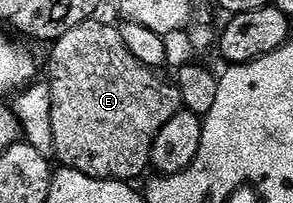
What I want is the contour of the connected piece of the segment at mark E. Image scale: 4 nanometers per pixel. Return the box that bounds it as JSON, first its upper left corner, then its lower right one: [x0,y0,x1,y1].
[48,19,183,183]

